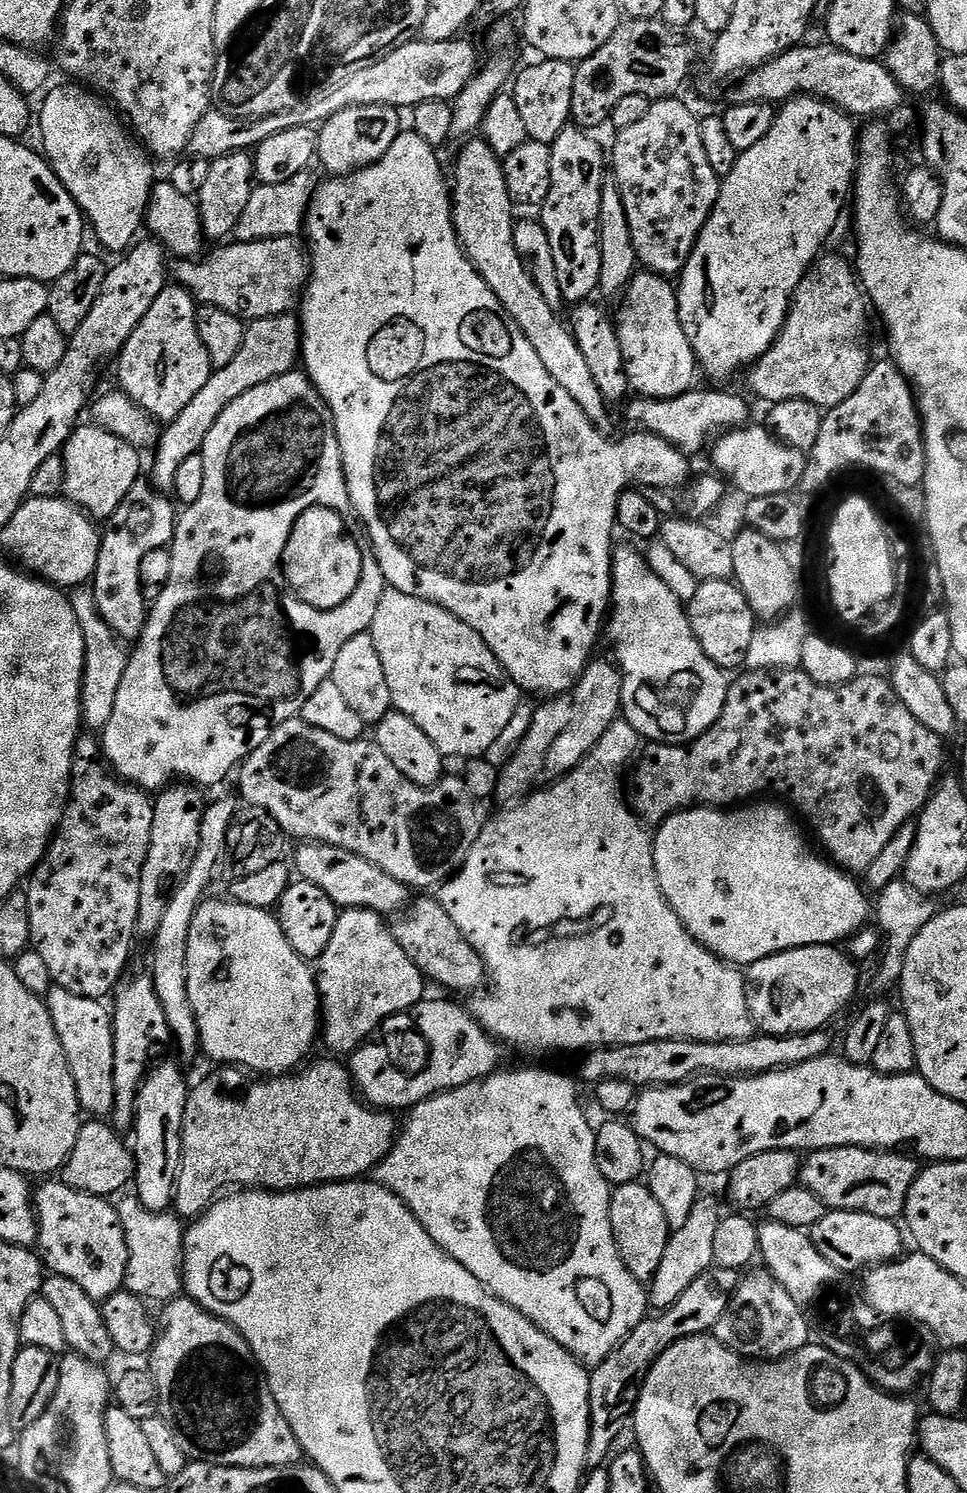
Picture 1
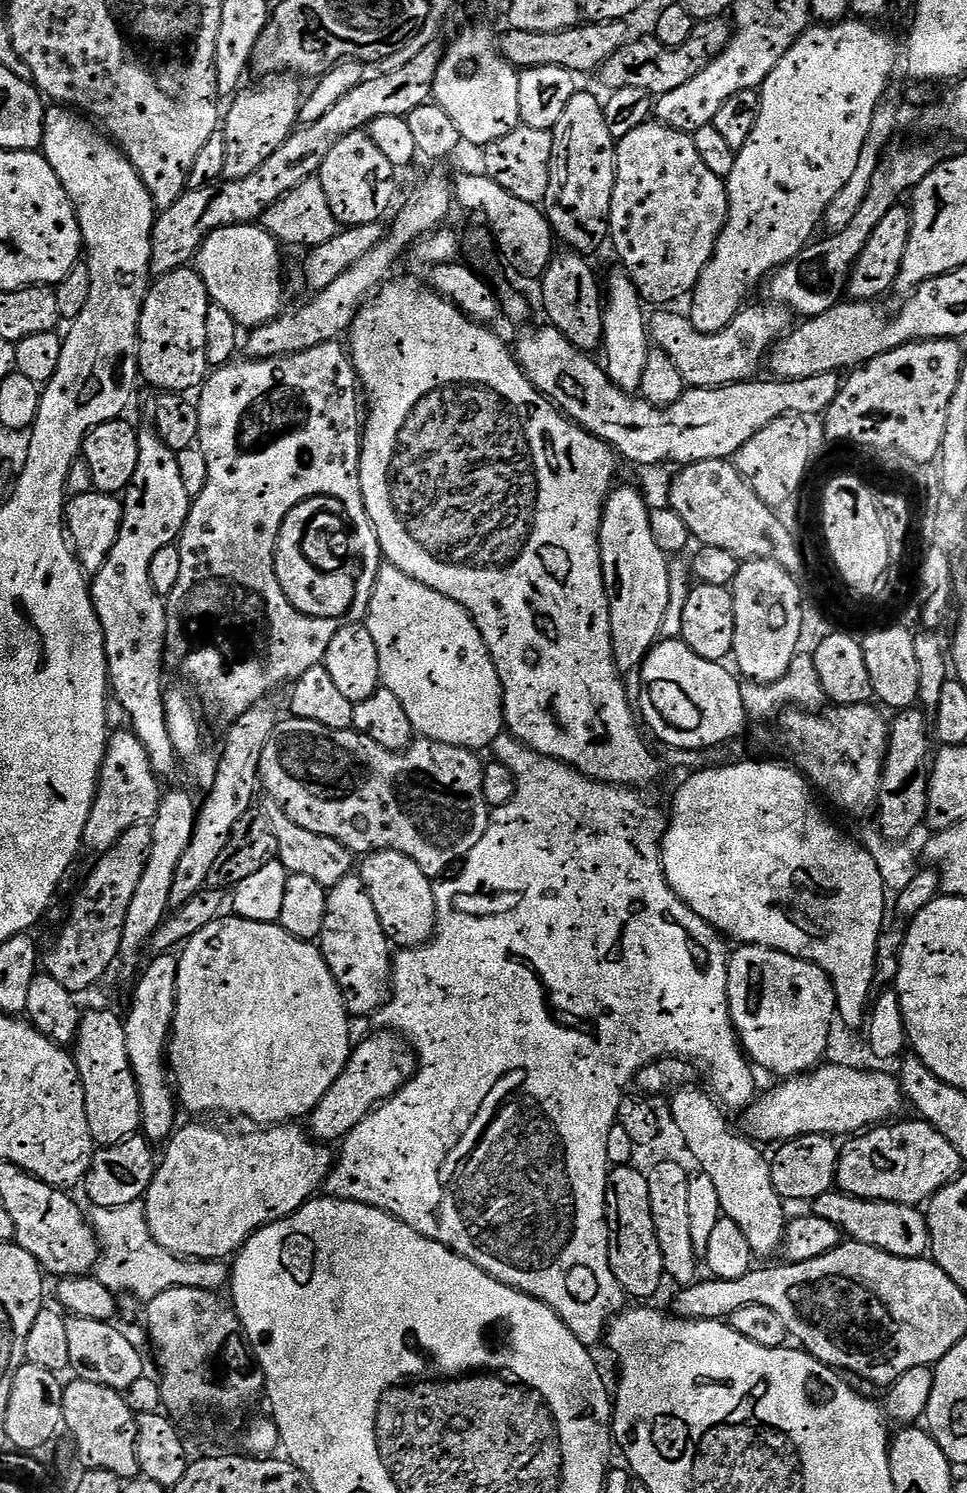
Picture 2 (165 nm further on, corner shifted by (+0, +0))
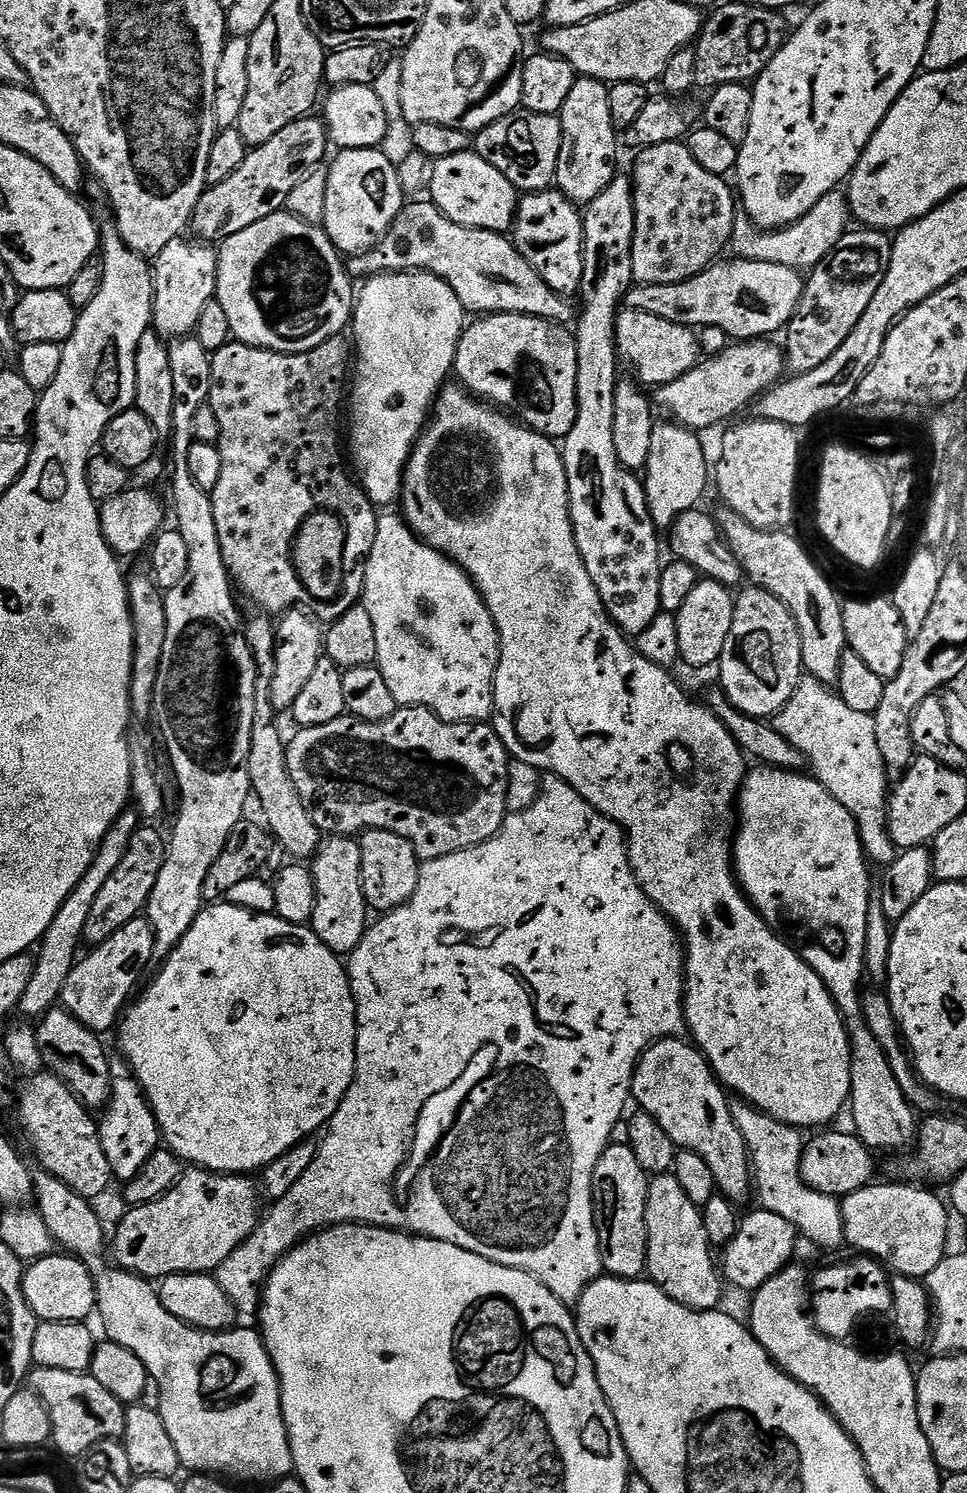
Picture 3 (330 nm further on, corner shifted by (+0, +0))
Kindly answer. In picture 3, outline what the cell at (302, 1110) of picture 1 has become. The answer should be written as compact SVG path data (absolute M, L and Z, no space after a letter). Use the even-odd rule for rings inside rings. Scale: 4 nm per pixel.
M189 1167L169 1192L154 1202L127 1209L116 1228L116 1237L110 1240L111 1259L149 1282L186 1272L215 1273L216 1267L226 1262L257 1226L262 1197L250 1181L248 1176L222 1176Z

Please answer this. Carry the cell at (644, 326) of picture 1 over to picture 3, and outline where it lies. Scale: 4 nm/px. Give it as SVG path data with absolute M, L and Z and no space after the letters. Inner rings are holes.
M657 422L654 434L650 434L650 458L642 470L642 483L646 494L646 506L657 529L671 529L679 516L693 511L696 504L710 488L710 460L704 453L704 444L691 428L683 428L675 422Z

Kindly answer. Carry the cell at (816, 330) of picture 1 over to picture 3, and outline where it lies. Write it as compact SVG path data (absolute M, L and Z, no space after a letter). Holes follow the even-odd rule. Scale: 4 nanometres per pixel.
M624 308L616 317L616 350L619 359L632 367L631 375L653 389L682 378L702 360L700 337L693 329L633 308Z

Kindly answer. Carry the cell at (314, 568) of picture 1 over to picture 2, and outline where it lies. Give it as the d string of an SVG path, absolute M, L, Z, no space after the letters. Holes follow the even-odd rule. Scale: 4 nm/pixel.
M315 496L291 508L290 514L283 520L279 538L276 540L275 576L287 600L300 613L323 620L340 620L348 613L348 600L352 597L352 582L344 580L344 576L316 576L312 568L308 568L308 564L300 560L300 532L304 532L304 524L308 524L308 516L312 516L312 512L328 511L339 511L338 501L328 496Z

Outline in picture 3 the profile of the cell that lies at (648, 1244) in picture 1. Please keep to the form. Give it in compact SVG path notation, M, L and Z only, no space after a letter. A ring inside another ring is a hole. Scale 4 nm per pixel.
M609 1143L608 1149L602 1154L602 1158L598 1162L598 1166L594 1170L594 1178L592 1179L592 1205L596 1211L596 1229L598 1230L598 1238L600 1239L600 1263L603 1271L610 1276L616 1276L620 1280L639 1280L645 1275L648 1266L648 1235L646 1234L646 1198L648 1197L648 1181L649 1173L642 1170L642 1166L638 1166L638 1158L634 1158L634 1150L629 1144L626 1146L618 1146Z

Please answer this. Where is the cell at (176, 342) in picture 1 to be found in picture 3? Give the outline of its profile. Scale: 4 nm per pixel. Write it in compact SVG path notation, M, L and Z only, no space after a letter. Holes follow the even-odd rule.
M188 238L170 242L154 258L152 277L152 323L154 331L165 338L188 338L195 333L198 314L216 294L218 252L204 242L191 244Z

